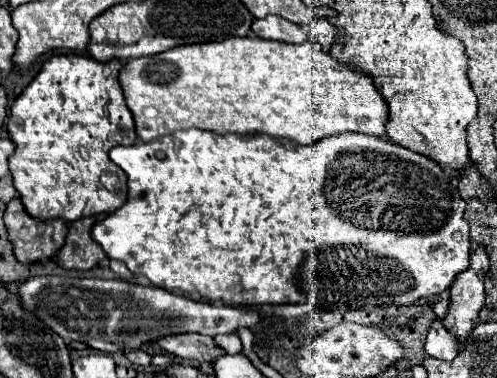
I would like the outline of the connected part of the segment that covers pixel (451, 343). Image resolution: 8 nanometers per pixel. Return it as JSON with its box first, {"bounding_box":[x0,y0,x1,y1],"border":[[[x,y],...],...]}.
{"bounding_box":[425,320,459,360],"border":[[[435,320],[429,328],[427,340],[425,340],[425,352],[439,360],[453,360],[459,352],[457,338],[453,338],[453,332],[445,330],[443,320]]]}

